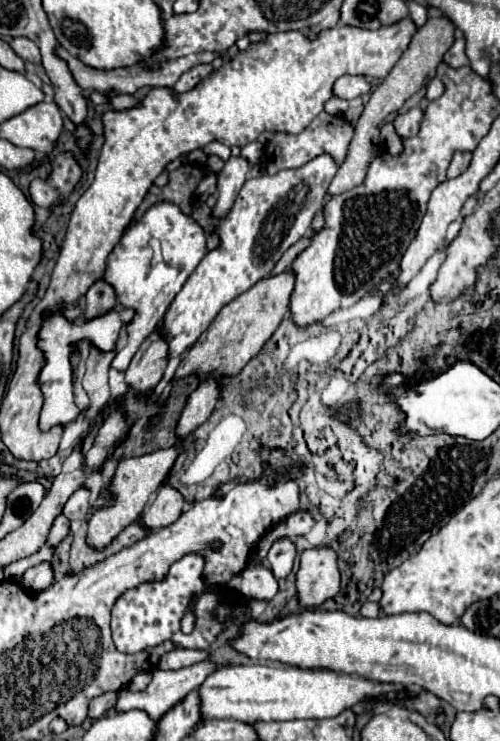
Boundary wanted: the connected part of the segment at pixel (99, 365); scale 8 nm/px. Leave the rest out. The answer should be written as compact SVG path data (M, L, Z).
M120 333L116 347L112 351L100 351L98 347L90 345L90 355L86 359L86 373L82 377L82 387L90 397L90 405L84 409L84 419L96 417L110 401L108 391L108 367L116 351L120 351L126 345L128 337L126 333Z

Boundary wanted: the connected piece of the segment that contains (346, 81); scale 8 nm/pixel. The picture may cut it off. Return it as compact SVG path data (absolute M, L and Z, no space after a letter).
M342 75L336 79L332 87L332 95L340 99L354 99L366 95L370 91L370 83L360 75Z

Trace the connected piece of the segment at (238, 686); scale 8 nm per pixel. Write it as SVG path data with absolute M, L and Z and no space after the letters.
M264 663L226 665L216 669L202 685L202 715L204 719L236 719L244 723L254 721L290 721L290 719L324 719L362 703L368 697L396 695L390 683L374 683L364 677L342 675L336 671L310 671L298 667L266 667Z

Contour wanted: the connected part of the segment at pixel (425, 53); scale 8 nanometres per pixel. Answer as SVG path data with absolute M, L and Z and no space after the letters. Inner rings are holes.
M430 17L426 21L426 25L420 27L414 33L410 47L404 51L404 55L394 65L390 75L372 91L370 101L366 103L364 113L362 113L362 117L358 119L358 123L354 127L356 131L354 131L354 137L350 141L348 155L346 155L344 163L338 167L338 173L336 173L336 177L332 179L332 183L328 187L328 195L340 195L340 193L350 191L352 187L356 187L356 185L360 185L364 181L368 165L374 159L374 147L378 145L382 125L394 121L398 115L406 113L408 109L412 109L412 107L416 107L420 103L420 99L426 95L428 81L436 75L438 63L442 61L444 53L454 43L454 31L456 31L456 25L448 17Z

